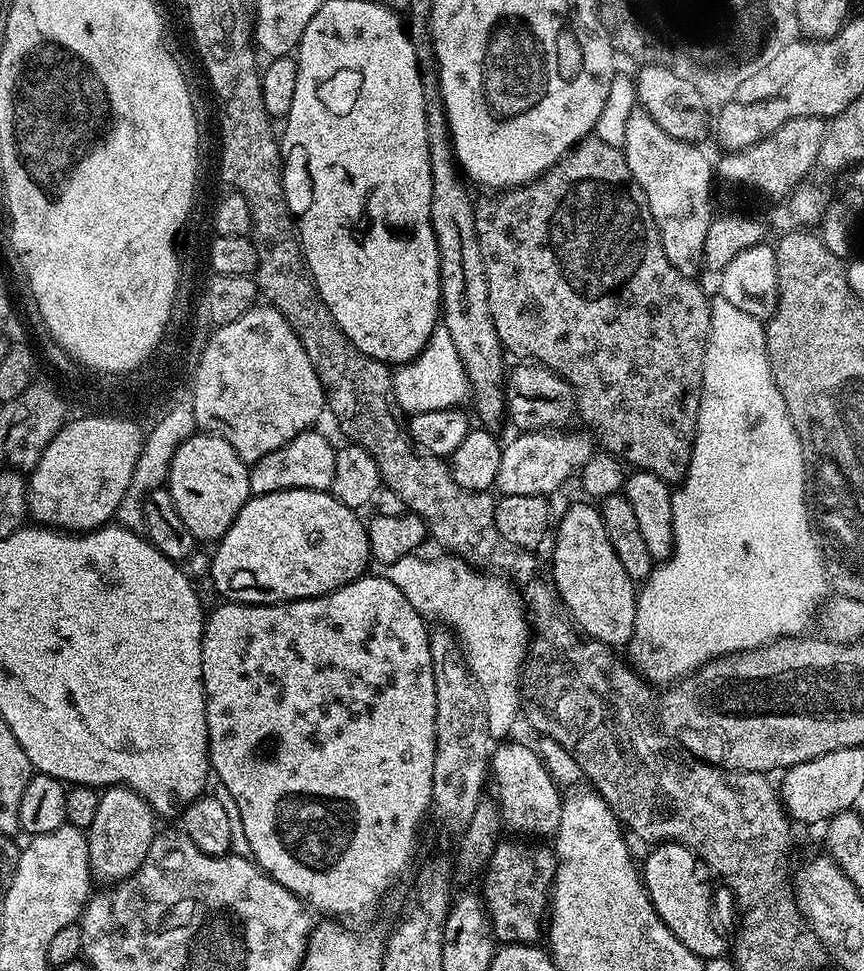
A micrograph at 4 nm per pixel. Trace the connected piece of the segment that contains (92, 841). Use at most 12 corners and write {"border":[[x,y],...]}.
{"border":[[103,789],[86,829],[93,877],[137,872],[158,831],[134,789]]}

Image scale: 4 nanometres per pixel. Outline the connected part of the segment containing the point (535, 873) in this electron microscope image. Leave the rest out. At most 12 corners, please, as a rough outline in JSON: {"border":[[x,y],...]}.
{"border":[[501,839],[482,899],[501,945],[536,944],[556,853]]}

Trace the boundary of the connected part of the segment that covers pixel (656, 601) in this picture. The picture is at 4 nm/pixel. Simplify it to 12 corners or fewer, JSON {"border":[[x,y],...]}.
{"border":[[722,295],[672,556],[626,656],[671,686],[830,592],[765,325]]}

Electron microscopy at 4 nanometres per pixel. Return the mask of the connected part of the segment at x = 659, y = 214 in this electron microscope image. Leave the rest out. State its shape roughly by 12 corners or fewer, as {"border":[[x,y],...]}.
{"border":[[636,106],[622,147],[670,258],[701,271],[714,164]]}

